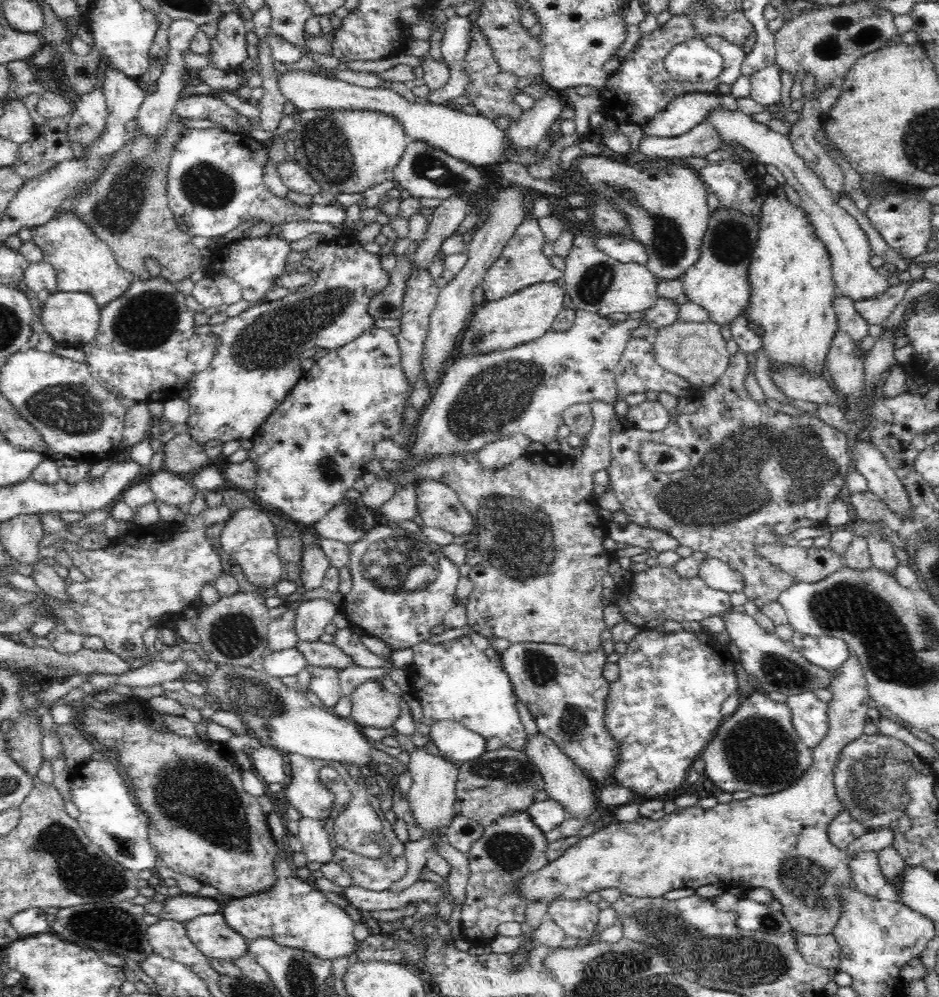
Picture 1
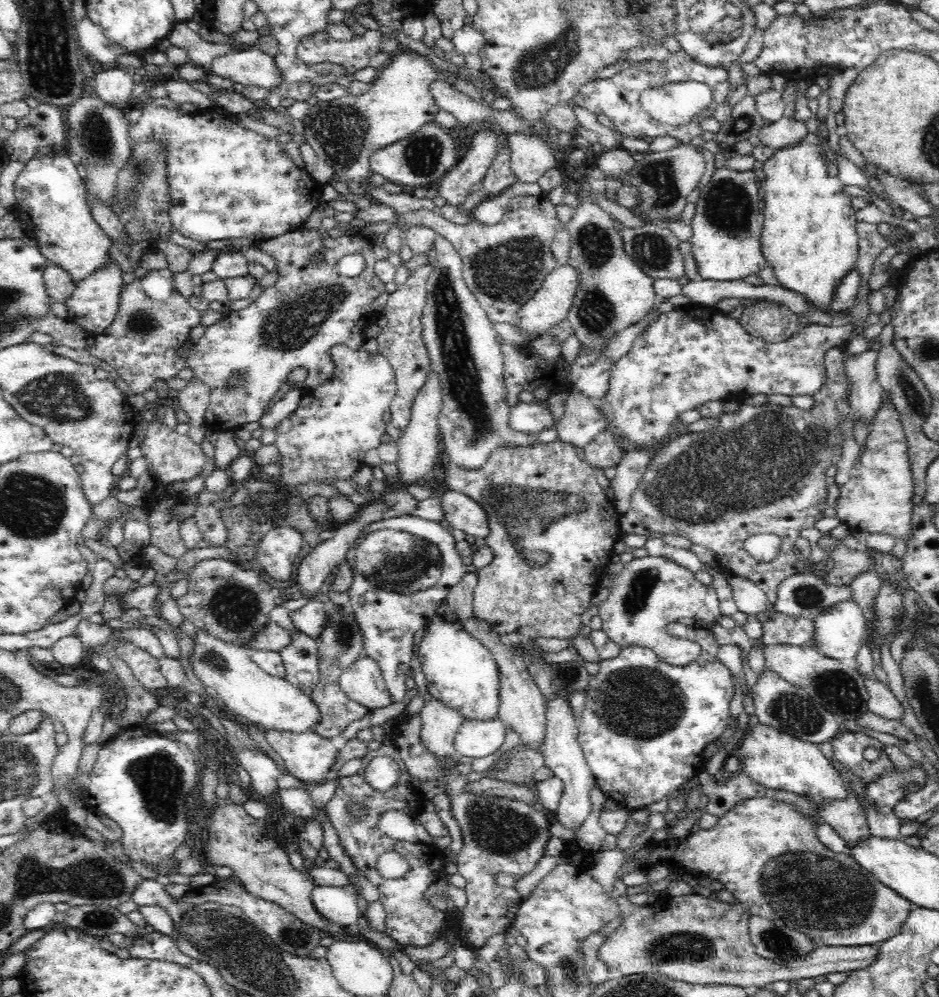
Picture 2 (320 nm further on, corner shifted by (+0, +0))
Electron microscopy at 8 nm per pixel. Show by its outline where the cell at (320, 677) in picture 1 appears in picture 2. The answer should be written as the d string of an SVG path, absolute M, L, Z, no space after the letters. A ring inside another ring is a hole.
M329 605L326 612L328 614L326 626L324 626L323 632L320 632L320 636L315 639L318 646L320 680L314 686L310 696L322 717L318 726L314 728L314 732L332 739L340 736L350 723L364 718L370 713L370 710L348 698L339 685L339 676L350 667L350 664L364 656L363 635L355 623L353 611L350 605Z

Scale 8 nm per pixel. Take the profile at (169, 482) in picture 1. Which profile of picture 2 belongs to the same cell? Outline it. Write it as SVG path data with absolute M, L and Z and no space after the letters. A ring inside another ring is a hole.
M211 505L196 506L193 514L197 526L201 531L203 542L210 546L224 546L227 541L227 526L222 520L221 509Z

